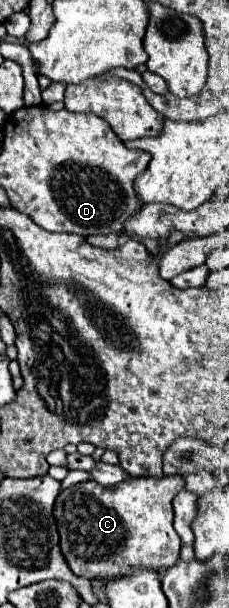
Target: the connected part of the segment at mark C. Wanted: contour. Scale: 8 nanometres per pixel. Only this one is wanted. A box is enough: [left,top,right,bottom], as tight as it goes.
[53,476,185,578]

